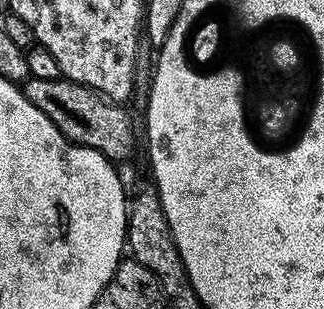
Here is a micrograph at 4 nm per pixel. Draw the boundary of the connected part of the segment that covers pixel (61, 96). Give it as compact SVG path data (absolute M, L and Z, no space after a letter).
M30 78L24 85L24 91L28 102L32 102L32 106L36 106L36 110L47 116L56 130L60 130L60 134L74 144L96 150L111 162L126 160L133 154L134 120L125 112L127 109L123 105L115 104L88 86L65 78Z

